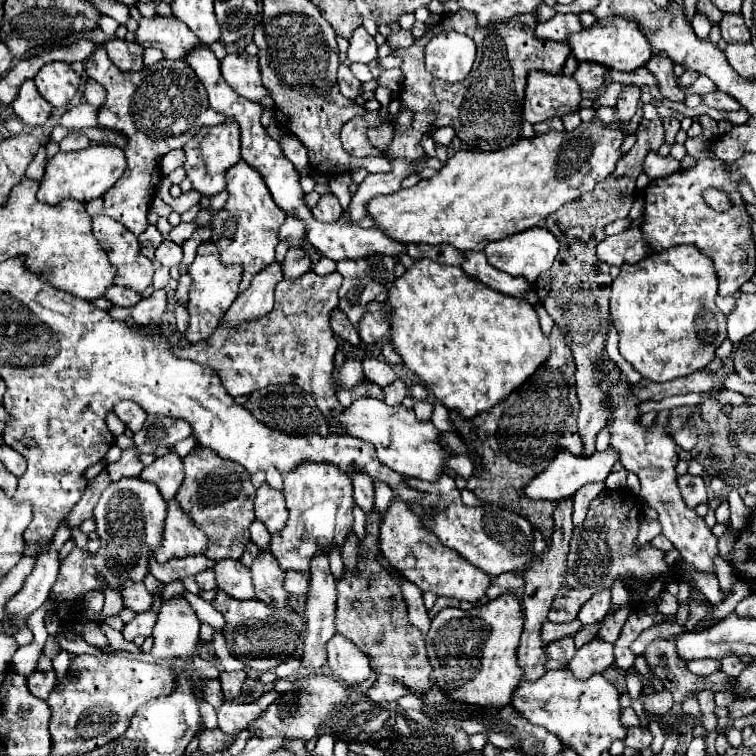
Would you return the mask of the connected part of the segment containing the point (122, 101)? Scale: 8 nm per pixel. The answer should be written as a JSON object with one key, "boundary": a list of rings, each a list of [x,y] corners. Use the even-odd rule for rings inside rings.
{"boundary":[[[100,45],[90,55],[90,63],[86,61],[86,75],[106,89],[106,101],[98,109],[98,125],[126,137],[124,155],[128,163],[124,175],[114,183],[114,187],[98,199],[88,201],[86,211],[92,217],[108,215],[138,237],[148,227],[146,213],[162,179],[158,159],[172,149],[184,147],[190,135],[194,135],[200,127],[222,123],[224,115],[216,113],[208,105],[206,89],[186,61],[162,59],[138,73],[124,73],[110,63],[106,49]]]}

